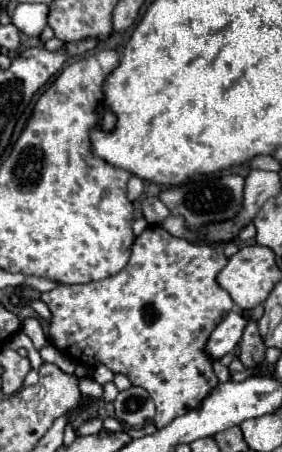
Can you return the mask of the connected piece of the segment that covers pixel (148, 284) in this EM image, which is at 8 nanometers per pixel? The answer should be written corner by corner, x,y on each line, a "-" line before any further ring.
148,226
134,240
132,256
118,274
88,284
60,284
50,292
42,292
42,302
46,302
54,314
50,320
54,346
74,364
90,368
104,364
112,372
126,374
134,386
146,388
156,404
154,424
164,428
176,416
198,408
208,392
218,386
212,358
206,356
204,344
210,332
234,310
230,294
216,282
218,272
228,262
222,250
222,244
190,244
184,238
170,236
160,226

